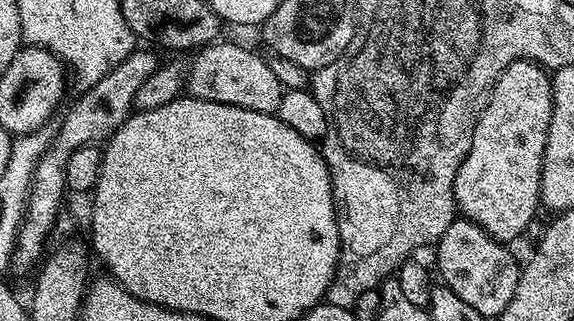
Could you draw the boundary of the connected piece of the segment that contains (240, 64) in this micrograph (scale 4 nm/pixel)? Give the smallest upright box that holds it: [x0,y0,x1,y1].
[186,41,285,115]

